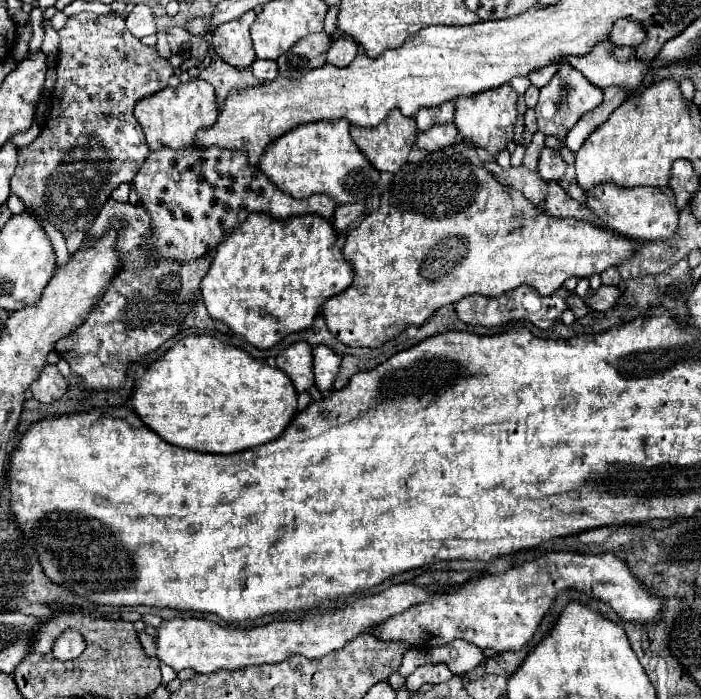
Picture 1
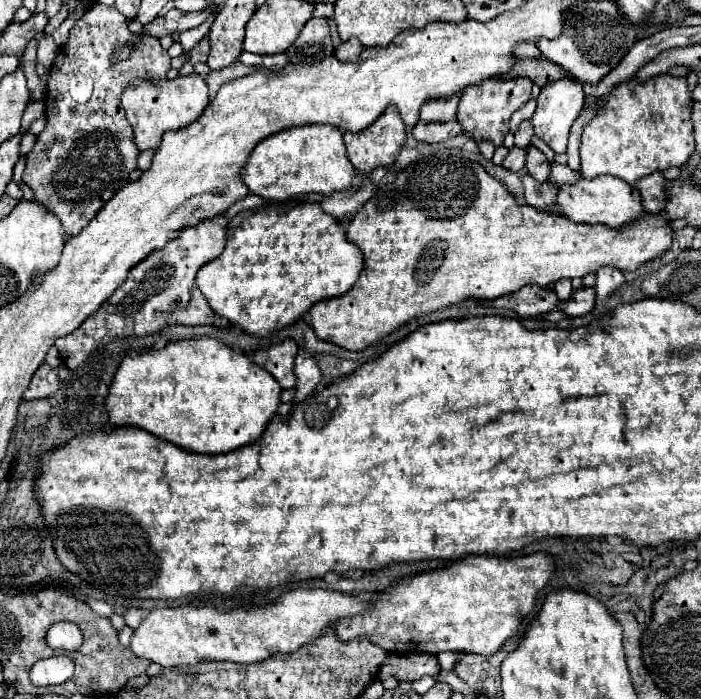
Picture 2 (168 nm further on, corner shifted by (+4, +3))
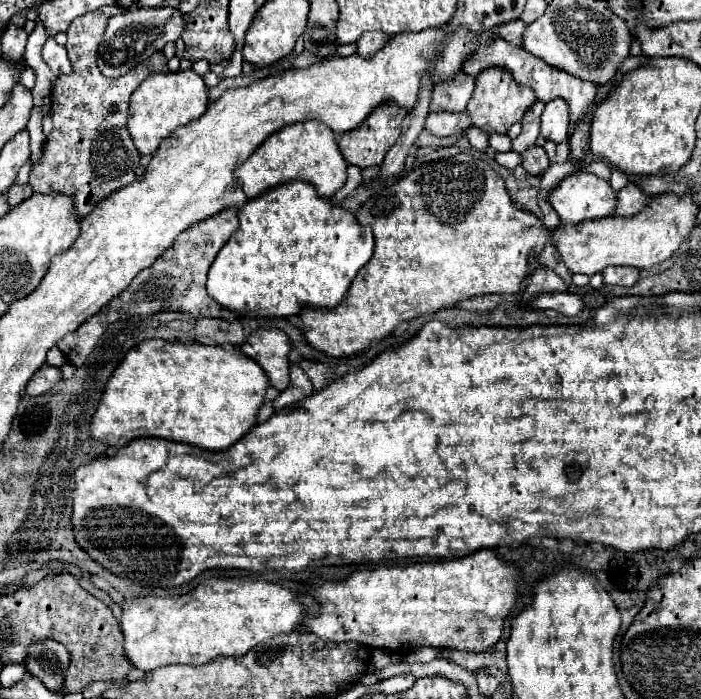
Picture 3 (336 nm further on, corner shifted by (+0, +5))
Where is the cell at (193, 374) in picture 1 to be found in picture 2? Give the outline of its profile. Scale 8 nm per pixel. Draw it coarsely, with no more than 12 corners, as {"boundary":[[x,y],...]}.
{"boundary":[[216,338],[128,352],[106,398],[198,454],[252,444],[282,388]]}

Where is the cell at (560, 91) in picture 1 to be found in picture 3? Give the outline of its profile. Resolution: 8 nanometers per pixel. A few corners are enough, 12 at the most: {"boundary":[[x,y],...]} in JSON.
{"boundary":[[554,98],[542,112],[540,136],[556,144],[570,138],[570,110]]}

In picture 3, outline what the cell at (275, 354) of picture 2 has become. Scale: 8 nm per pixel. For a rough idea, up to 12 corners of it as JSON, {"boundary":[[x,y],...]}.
{"boundary":[[256,330],[240,350],[256,360],[280,392],[290,384],[290,340]]}

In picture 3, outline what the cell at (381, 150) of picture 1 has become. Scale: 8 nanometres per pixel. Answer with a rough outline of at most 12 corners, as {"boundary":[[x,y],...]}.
{"boundary":[[378,106],[338,144],[348,164],[380,166],[406,110]]}

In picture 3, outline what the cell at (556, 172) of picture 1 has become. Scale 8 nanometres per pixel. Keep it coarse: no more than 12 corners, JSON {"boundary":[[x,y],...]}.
{"boundary":[[530,146],[522,152],[522,168],[542,176],[548,166],[544,148]]}

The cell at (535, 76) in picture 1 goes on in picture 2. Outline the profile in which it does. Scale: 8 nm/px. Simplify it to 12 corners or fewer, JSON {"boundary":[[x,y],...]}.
{"boundary":[[516,44],[514,54],[518,58],[540,58],[536,44]]}

